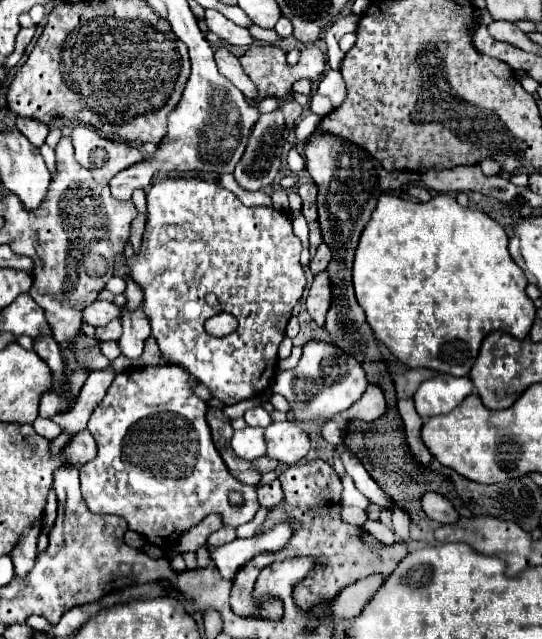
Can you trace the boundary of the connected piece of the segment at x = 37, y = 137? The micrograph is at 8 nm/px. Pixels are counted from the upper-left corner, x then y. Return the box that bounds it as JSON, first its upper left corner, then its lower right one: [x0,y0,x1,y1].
[16,118,48,148]

